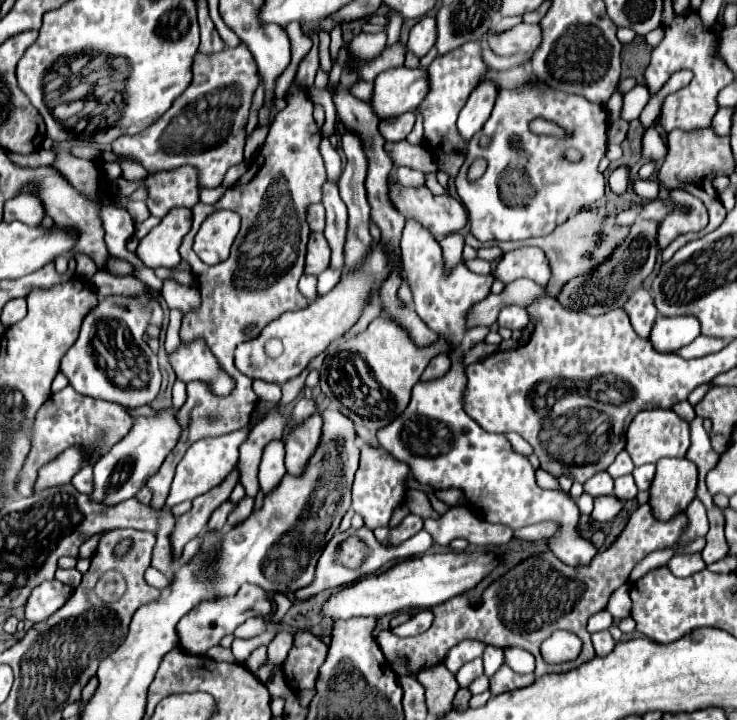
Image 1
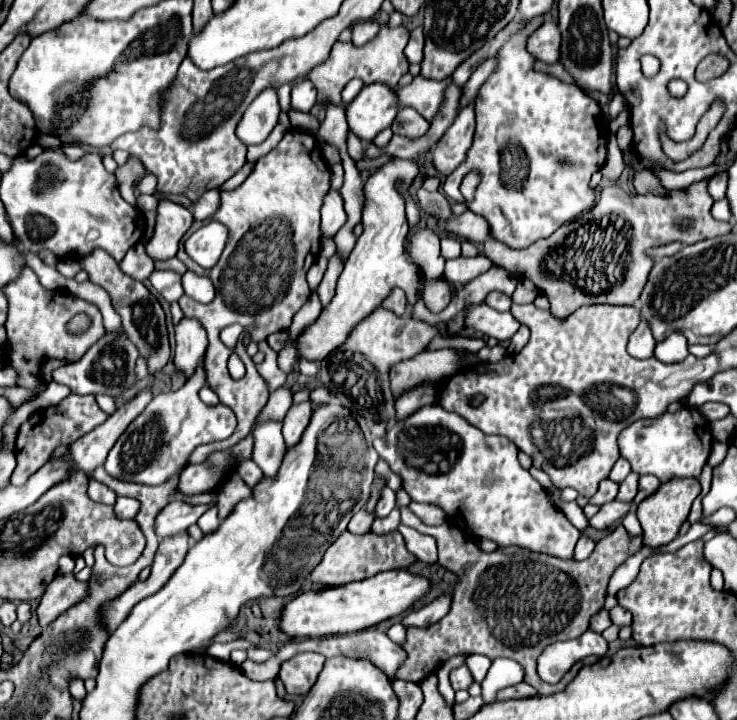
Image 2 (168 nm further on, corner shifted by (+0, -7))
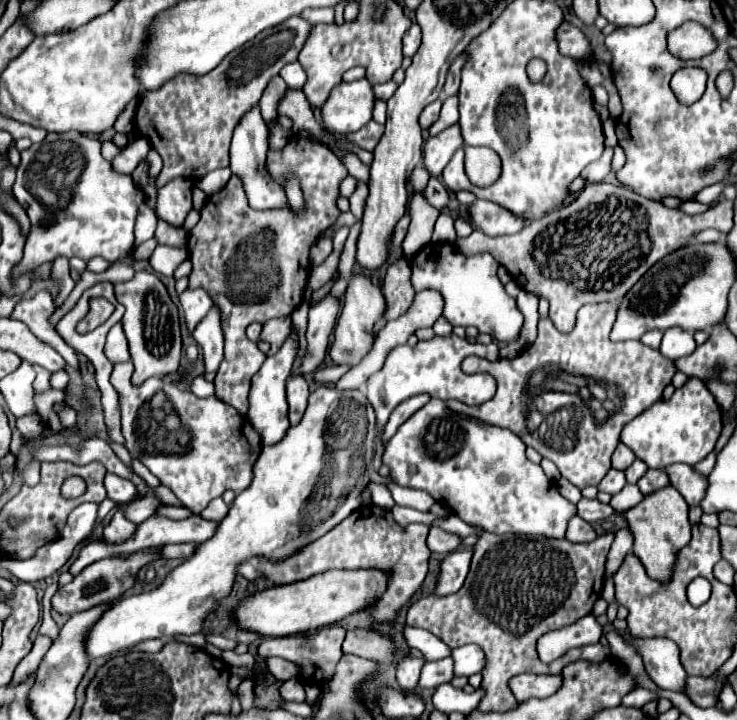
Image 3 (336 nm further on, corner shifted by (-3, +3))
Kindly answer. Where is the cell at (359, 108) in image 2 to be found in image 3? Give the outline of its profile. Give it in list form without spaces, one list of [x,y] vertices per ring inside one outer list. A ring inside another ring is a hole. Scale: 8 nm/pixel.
[[[367,78],[355,82],[341,82],[331,92],[321,114],[323,124],[335,134],[351,134],[361,130],[373,118],[375,106],[373,84]]]

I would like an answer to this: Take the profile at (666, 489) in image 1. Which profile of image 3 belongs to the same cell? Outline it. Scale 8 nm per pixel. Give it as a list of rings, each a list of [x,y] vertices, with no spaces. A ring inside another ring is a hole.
[[[665,486],[661,490],[651,492],[637,506],[633,506],[631,510],[625,512],[627,524],[635,536],[633,552],[643,562],[643,566],[647,568],[647,574],[651,578],[669,580],[671,568],[673,568],[673,562],[675,562],[679,550],[691,538],[691,524],[689,524],[687,512],[689,512],[689,506],[675,486]]]

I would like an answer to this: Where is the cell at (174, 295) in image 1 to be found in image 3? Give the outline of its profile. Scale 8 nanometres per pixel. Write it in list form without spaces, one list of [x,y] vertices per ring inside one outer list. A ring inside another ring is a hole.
[[[157,246],[149,258],[151,268],[161,276],[173,276],[175,268],[187,258],[187,250],[171,248],[171,246]]]

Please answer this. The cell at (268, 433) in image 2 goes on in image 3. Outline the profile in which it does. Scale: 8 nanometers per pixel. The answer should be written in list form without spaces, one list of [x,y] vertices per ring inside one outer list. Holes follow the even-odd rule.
[[[291,326],[291,334],[287,336],[287,340],[283,342],[283,346],[279,348],[279,352],[275,356],[269,356],[261,370],[253,376],[251,382],[251,394],[249,394],[249,412],[247,412],[247,420],[253,424],[253,428],[259,432],[261,436],[261,444],[263,446],[273,446],[277,442],[281,442],[281,438],[287,434],[289,430],[289,420],[287,420],[287,400],[285,400],[285,382],[287,376],[293,368],[293,362],[297,358],[297,350],[299,350],[299,336],[297,336],[297,328]]]

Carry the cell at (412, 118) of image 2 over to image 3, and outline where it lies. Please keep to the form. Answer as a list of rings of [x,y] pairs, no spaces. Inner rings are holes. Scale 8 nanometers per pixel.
[[[435,100],[431,102],[419,116],[419,124],[423,130],[429,130],[429,126],[439,118],[439,110],[441,110],[441,100]]]

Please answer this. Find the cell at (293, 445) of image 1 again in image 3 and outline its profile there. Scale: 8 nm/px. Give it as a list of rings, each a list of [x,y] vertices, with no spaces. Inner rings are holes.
[[[295,376],[287,380],[287,402],[289,402],[289,422],[291,426],[297,426],[303,418],[303,412],[307,408],[309,398],[309,384],[303,376]]]

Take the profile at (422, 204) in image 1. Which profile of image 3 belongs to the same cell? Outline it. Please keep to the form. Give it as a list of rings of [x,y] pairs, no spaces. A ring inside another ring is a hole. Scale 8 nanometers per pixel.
[[[475,200],[469,206],[469,220],[473,226],[481,228],[487,236],[515,234],[523,228],[523,220],[515,218],[509,210],[487,200]]]

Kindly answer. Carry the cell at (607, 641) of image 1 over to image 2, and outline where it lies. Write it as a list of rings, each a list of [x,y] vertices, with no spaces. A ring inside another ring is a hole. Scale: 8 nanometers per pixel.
[[[586,630],[576,640],[558,641],[544,648],[538,658],[538,674],[544,682],[558,682],[572,668],[574,662],[590,654],[604,656],[606,652],[608,642],[602,638],[602,634]]]

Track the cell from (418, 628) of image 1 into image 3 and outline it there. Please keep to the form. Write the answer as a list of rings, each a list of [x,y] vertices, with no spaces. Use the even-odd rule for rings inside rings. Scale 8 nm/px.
[[[457,550],[451,552],[443,562],[441,562],[441,574],[435,586],[435,596],[449,596],[461,590],[465,576],[469,572],[469,562],[471,562],[471,550]]]

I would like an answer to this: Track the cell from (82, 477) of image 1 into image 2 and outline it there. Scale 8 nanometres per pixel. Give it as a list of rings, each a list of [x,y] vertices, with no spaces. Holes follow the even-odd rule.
[[[90,478],[88,496],[90,496],[94,502],[102,502],[102,504],[110,504],[110,506],[114,506],[114,504],[116,504],[116,498],[118,498],[118,494],[116,494],[112,488],[108,488],[106,484],[102,484],[102,482],[94,480],[94,478]]]

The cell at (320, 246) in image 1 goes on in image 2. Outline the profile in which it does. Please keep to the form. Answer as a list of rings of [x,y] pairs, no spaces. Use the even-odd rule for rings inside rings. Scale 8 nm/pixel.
[[[330,190],[326,194],[320,213],[322,237],[334,237],[348,218],[344,210],[344,200],[338,190]]]

